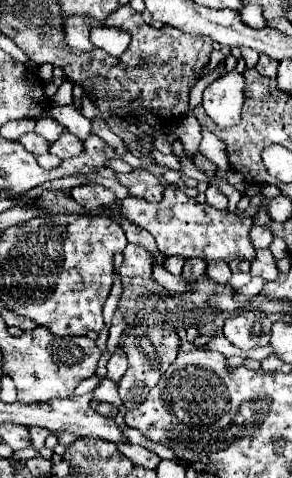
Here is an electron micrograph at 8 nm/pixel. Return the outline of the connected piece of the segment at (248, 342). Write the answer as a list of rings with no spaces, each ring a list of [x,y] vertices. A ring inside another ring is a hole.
[[[245,310],[225,322],[223,336],[243,350],[267,346],[271,336],[271,320],[263,312]]]

